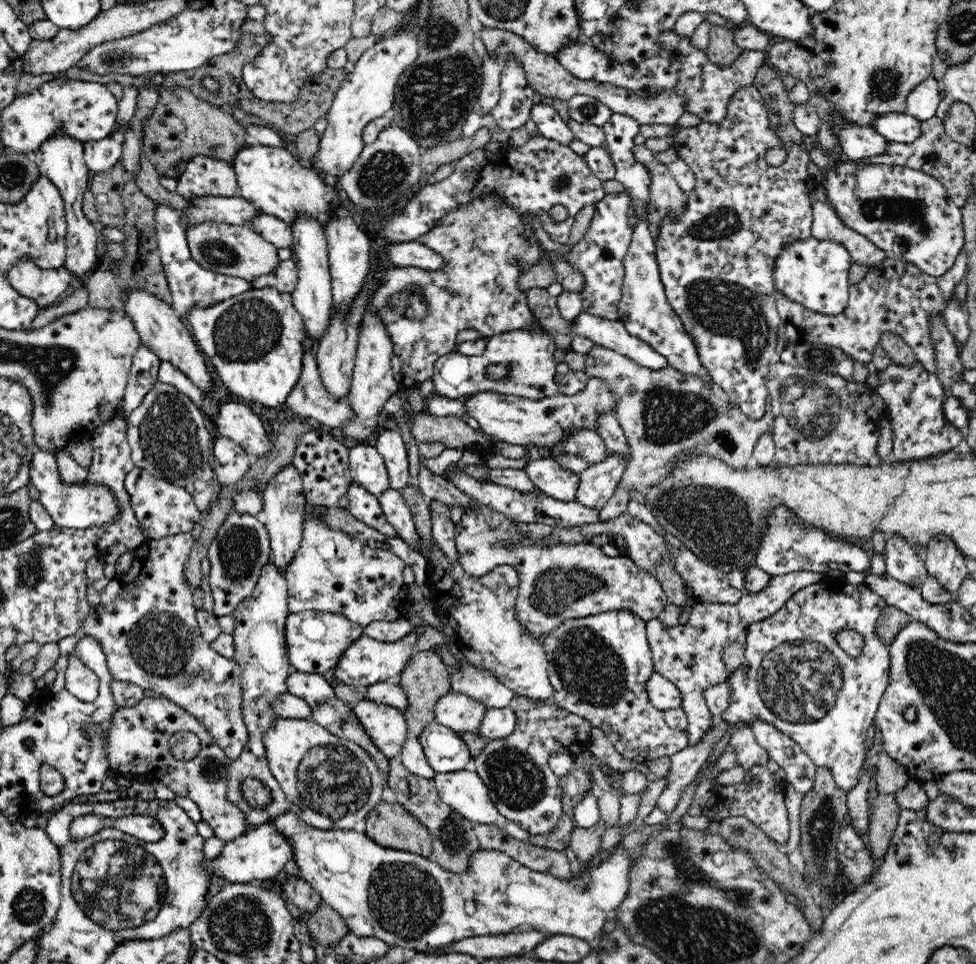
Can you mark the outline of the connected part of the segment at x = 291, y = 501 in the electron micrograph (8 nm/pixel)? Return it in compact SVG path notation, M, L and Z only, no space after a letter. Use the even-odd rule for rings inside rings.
M292 463L281 468L262 490L263 510L267 521L265 527L269 535L271 558L279 572L286 576L287 566L291 563L296 551L300 548L302 532L304 532L304 512L307 500L302 485L302 475Z

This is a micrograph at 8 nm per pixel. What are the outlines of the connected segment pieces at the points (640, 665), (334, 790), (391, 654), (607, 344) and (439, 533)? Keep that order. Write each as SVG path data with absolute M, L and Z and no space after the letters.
M612 610L584 618L566 619L542 637L542 644L548 657L547 671L554 689L555 704L600 728L626 760L647 764L656 758L670 757L689 745L688 733L670 728L663 711L654 708L648 700L645 682L654 674L654 663L645 620L629 610Z
M278 717L270 728L265 730L264 747L269 769L280 784L286 801L304 823L318 825L326 829L356 830L365 832L365 819L382 802L383 790L387 786L387 776L380 772L372 755L345 738L334 736L327 728L312 719Z
M414 625L414 632L412 634L392 643L374 640L366 633L362 633L360 638L354 640L343 656L338 659L329 677L340 684L358 687L365 686L366 688L377 682L395 680L413 655L412 647L415 646L416 636L420 635L423 631L424 627L422 625Z
M580 313L572 322L572 335L584 336L595 345L615 350L634 360L639 366L651 370L668 368L668 361L660 352L650 347L636 336L631 336L619 322L599 316Z
M431 500L428 501L428 503L429 511L431 512L433 540L436 542L436 545L444 551L444 555L450 558L450 561L459 564L454 540L456 524L450 518L449 506L437 500Z

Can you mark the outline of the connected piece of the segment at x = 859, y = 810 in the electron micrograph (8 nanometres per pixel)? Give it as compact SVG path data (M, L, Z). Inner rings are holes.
M862 771L860 777L858 777L858 784L847 794L847 808L851 824L860 831L864 838L868 836L870 823L868 796L871 788L871 778L873 776L870 773Z

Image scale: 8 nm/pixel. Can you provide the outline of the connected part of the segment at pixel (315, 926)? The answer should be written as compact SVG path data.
M324 902L320 903L320 908L316 912L312 912L306 925L308 925L310 937L314 937L318 943L326 947L337 945L349 931L340 914Z

